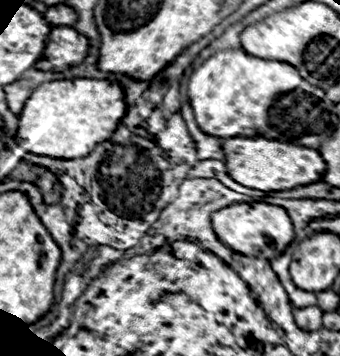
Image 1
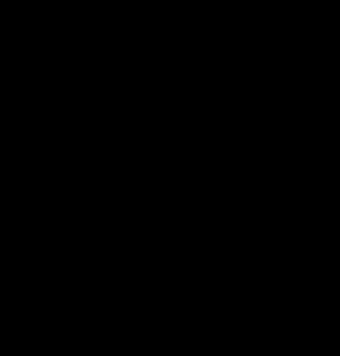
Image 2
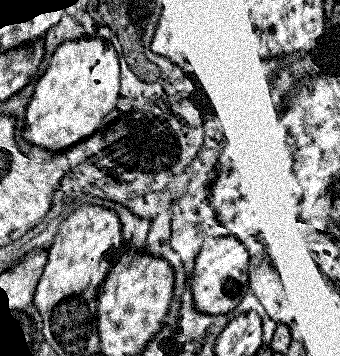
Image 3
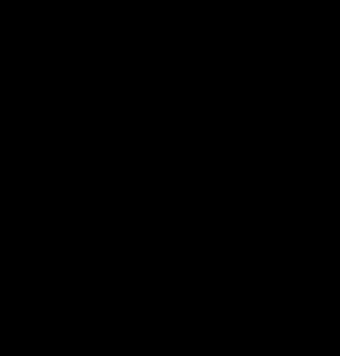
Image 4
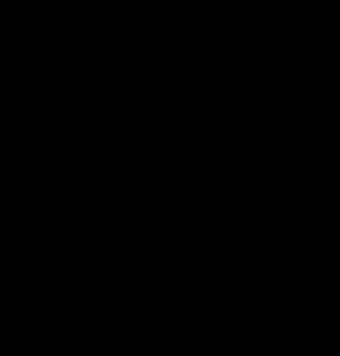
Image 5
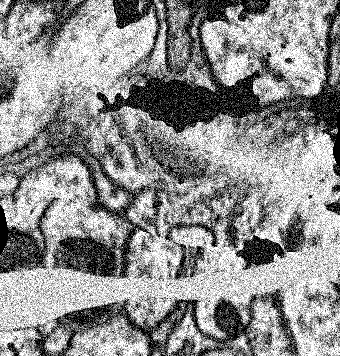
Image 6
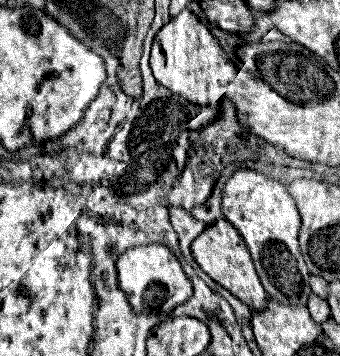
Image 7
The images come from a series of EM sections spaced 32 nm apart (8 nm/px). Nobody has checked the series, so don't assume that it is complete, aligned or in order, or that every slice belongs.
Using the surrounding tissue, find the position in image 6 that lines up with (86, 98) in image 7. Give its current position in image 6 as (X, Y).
(219, 80)

